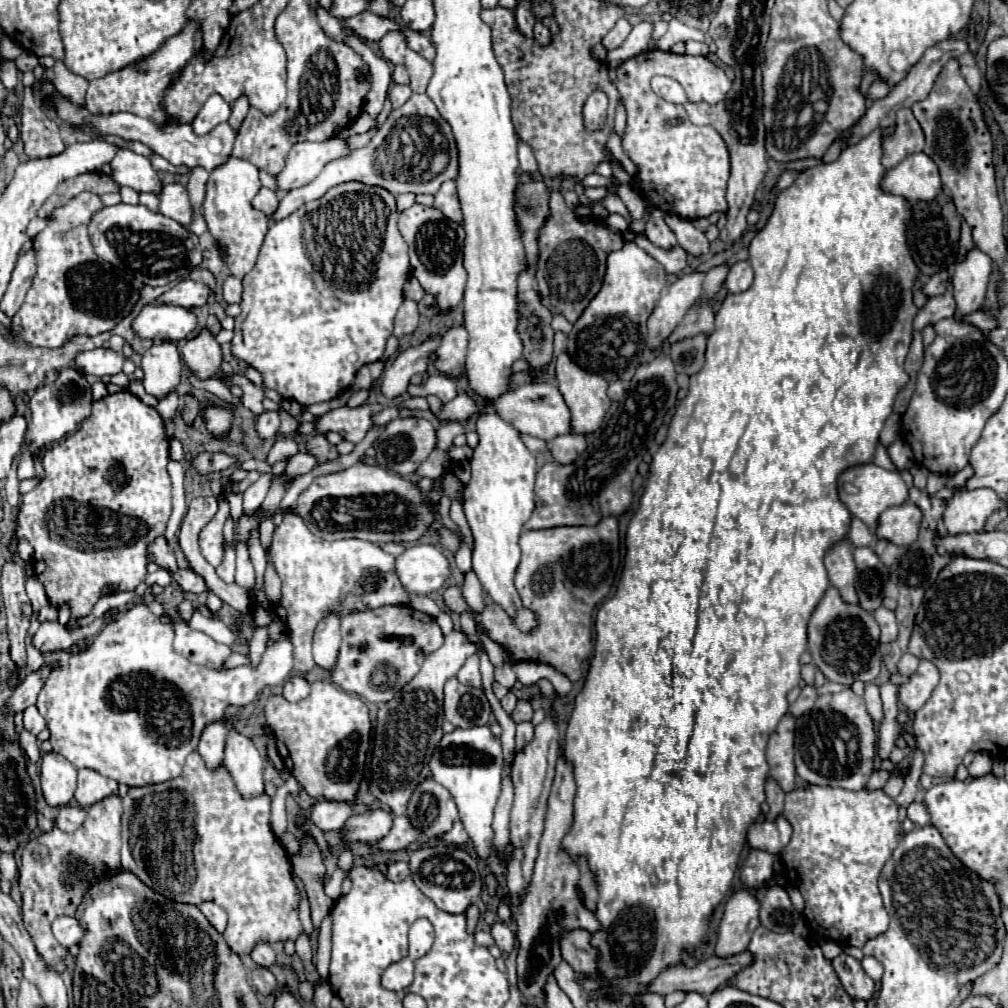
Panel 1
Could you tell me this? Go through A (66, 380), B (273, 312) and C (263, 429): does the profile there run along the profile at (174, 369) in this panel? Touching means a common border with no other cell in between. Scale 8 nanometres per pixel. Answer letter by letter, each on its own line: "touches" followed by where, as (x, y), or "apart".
A: apart
B: apart
C: apart

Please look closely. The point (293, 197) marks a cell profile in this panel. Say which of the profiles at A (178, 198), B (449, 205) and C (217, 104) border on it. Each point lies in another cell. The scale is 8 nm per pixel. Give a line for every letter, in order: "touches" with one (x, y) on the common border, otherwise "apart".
A: apart
B: touches (442, 183)
C: apart

